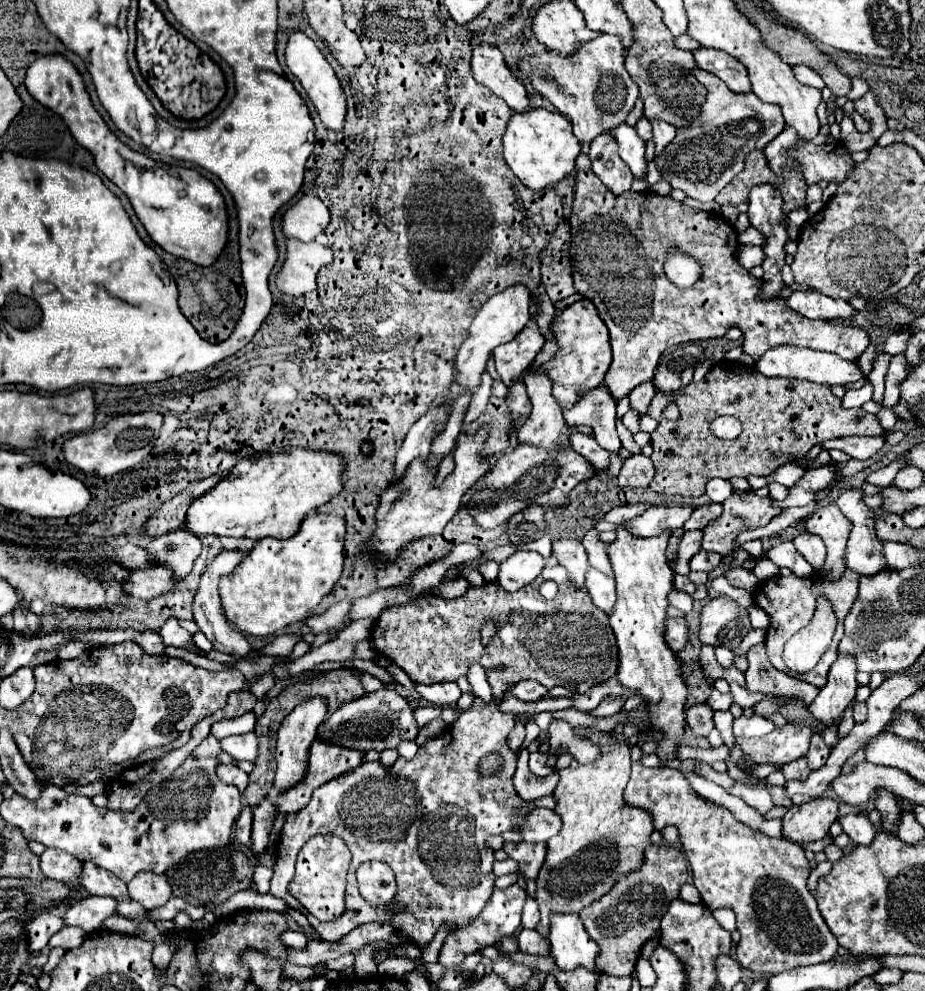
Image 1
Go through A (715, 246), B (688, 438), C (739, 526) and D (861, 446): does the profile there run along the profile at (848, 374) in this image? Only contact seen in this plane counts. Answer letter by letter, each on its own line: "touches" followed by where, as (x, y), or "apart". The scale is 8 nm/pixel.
A: touches (808, 348)
B: touches (790, 378)
C: apart
D: apart

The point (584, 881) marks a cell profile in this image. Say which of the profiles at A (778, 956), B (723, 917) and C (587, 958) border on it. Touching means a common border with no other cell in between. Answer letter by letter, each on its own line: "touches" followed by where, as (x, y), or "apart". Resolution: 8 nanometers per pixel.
A: touches (636, 806)
B: apart
C: touches (558, 912)

